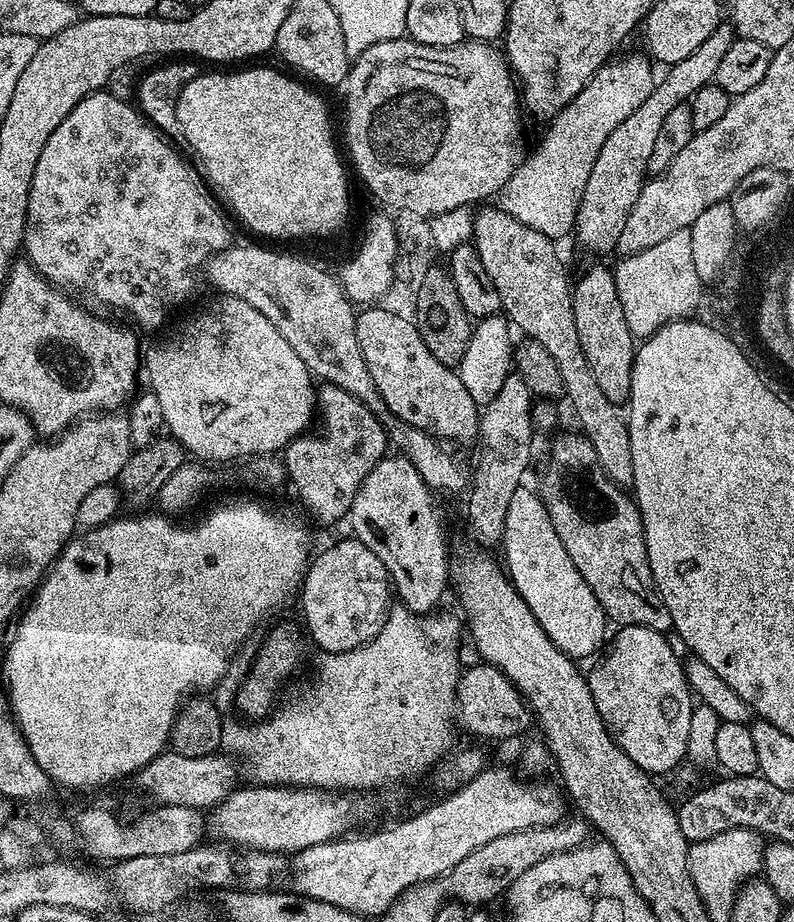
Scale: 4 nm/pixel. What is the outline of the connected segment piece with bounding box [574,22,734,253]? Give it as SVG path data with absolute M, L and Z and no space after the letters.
M721 22L714 30L714 34L710 34L710 38L706 38L706 42L701 42L698 50L694 50L694 54L690 54L690 58L682 58L682 62L671 65L665 71L668 73L665 74L664 81L661 84L659 81L653 87L650 98L646 98L646 102L642 102L642 106L638 106L638 110L634 110L634 114L630 114L630 118L626 118L626 122L620 123L611 132L610 138L606 138L602 150L598 150L598 158L594 158L594 170L590 170L590 178L586 178L586 186L582 190L582 202L576 211L574 240L577 240L586 251L611 253L615 249L618 237L622 235L622 230L626 227L626 218L630 218L630 210L634 210L634 202L638 202L638 194L645 186L646 177L649 175L650 154L654 154L658 129L662 127L666 114L670 114L670 110L674 110L674 106L691 101L692 96L701 86L715 81L718 65L726 55L726 50L730 50L733 39L734 29L731 23Z

